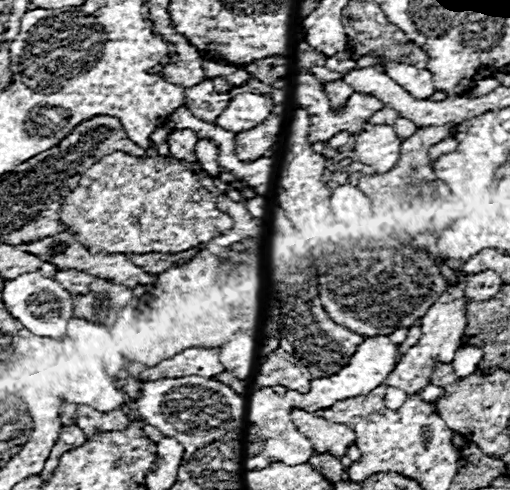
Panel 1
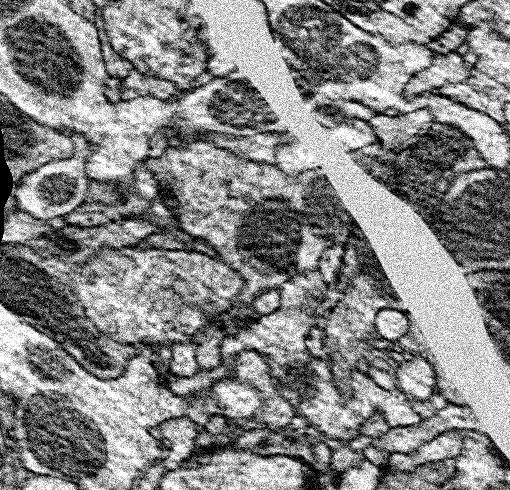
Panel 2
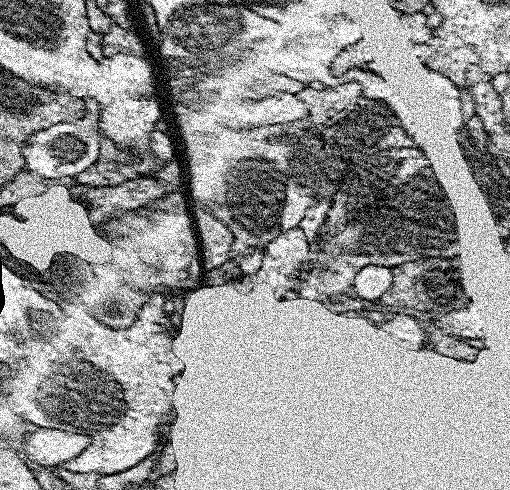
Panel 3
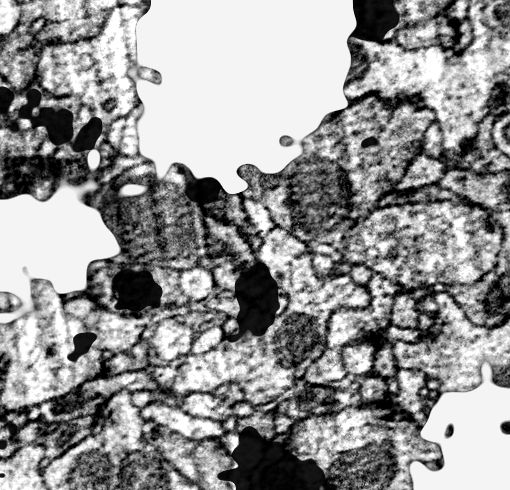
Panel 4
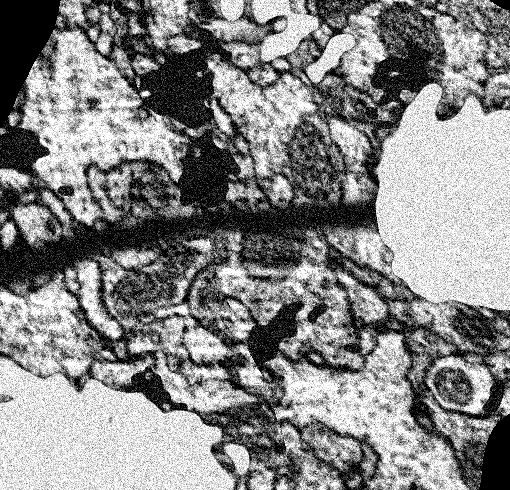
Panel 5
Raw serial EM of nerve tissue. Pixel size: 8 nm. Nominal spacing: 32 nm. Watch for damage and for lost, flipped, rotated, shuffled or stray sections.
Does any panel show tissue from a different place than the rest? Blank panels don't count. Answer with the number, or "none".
none

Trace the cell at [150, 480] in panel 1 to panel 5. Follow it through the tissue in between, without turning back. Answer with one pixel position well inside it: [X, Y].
[260, 485]

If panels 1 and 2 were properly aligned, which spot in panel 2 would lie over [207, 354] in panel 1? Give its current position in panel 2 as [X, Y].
[260, 155]

